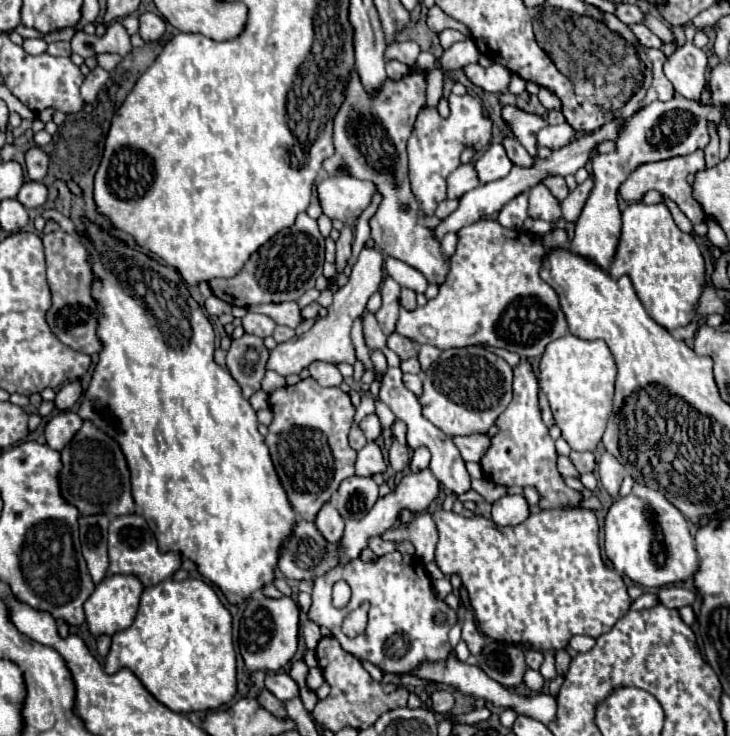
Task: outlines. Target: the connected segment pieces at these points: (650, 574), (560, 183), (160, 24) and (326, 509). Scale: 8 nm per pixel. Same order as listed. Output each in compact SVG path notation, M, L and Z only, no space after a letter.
M634 484L628 496L608 508L604 532L606 556L618 572L624 572L640 586L658 590L668 584L684 582L698 572L698 554L688 530L688 520L662 492L650 490L644 484Z
M546 176L542 180L542 184L556 196L558 202L562 202L568 196L568 188L566 188L566 182L562 176Z
M146 12L146 14L140 16L140 30L138 30L138 34L142 36L144 42L158 40L164 34L164 30L166 30L166 24L164 24L164 20L158 14Z
M326 502L326 506L322 506L322 510L318 512L316 520L314 520L316 528L322 532L322 536L330 542L338 542L342 538L344 532L344 520L338 514L338 510L334 508L332 502Z

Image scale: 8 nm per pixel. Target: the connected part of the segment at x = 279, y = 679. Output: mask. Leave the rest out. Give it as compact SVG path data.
M276 672L276 674L266 674L264 686L268 692L272 692L278 700L288 702L290 698L298 696L298 684L284 672Z

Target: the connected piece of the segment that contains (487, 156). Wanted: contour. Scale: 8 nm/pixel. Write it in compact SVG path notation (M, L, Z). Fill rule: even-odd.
M490 144L488 150L482 156L478 156L474 166L480 176L480 182L488 184L488 182L504 178L512 170L514 164L506 156L506 150L502 144Z

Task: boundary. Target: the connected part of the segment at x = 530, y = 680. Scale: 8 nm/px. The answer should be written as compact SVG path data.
M528 670L528 672L524 674L524 684L526 684L530 690L542 690L544 678L542 678L542 674L540 674L538 670Z

